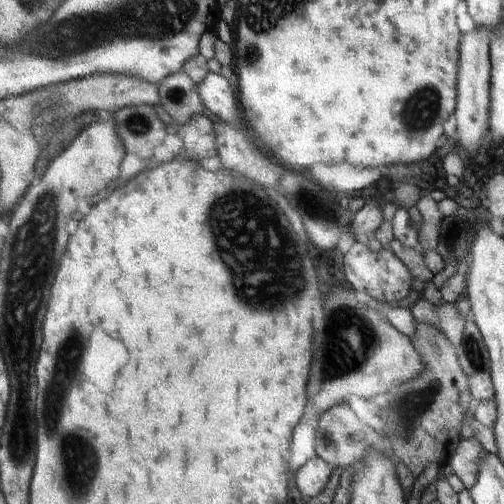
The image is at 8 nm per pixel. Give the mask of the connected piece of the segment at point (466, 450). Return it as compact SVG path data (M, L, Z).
M474 436L462 438L458 444L449 465L466 489L472 489L477 482L479 467L487 452Z

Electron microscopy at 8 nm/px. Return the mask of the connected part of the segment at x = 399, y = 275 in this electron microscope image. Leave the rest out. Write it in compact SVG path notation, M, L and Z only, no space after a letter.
M356 241L350 251L344 256L344 273L350 288L356 293L364 292L374 299L397 304L410 294L412 276L406 266L392 254L393 250L382 246L378 252L372 252L368 244Z

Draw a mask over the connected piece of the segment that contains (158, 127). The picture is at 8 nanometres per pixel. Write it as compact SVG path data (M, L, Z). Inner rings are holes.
M148 104L135 105L118 110L115 116L119 122L119 130L126 142L127 150L140 154L144 160L154 158L156 156L154 150L160 148L168 136L168 125L162 120L158 108Z

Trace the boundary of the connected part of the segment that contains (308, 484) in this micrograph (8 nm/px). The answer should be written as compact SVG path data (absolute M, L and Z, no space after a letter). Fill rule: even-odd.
M322 458L308 459L296 474L296 484L304 500L317 496L328 483L332 473L332 466Z

